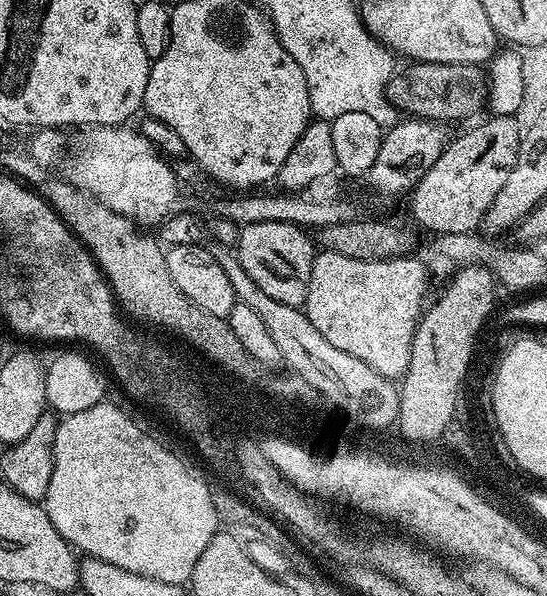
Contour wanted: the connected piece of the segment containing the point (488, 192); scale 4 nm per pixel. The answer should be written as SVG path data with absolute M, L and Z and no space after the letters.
M493 114L486 122L480 122L446 145L439 160L427 168L408 195L409 210L418 222L416 225L422 231L430 230L430 235L474 233L515 165L523 131L516 117Z

